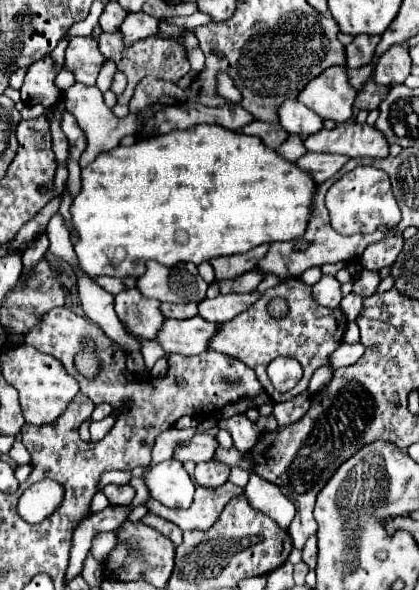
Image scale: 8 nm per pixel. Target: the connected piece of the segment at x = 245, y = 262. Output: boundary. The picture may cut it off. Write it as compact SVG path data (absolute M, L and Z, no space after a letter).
M258 245L256 249L242 253L242 255L232 255L232 257L216 257L210 261L210 265L214 267L216 279L234 279L240 277L252 269L258 267L258 261L268 253L270 245Z

